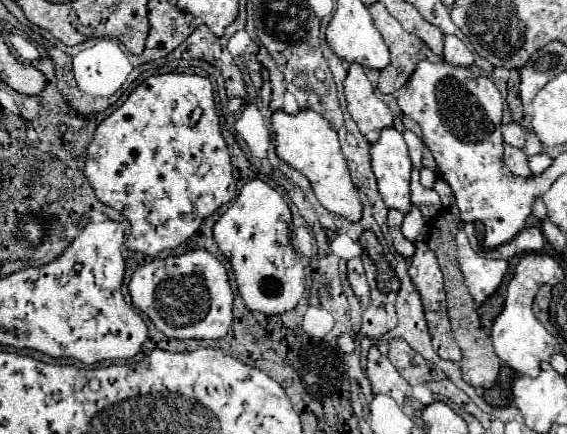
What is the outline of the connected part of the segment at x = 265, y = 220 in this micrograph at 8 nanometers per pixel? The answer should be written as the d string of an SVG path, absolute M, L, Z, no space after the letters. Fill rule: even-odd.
M251 180L213 226L213 238L231 262L241 298L249 310L267 316L283 314L293 310L305 292L303 262L293 250L289 220L291 210L283 196L263 180Z

